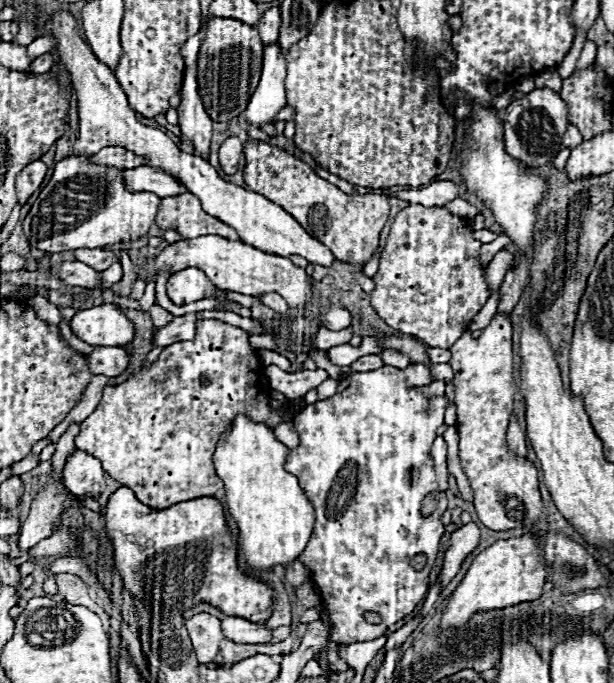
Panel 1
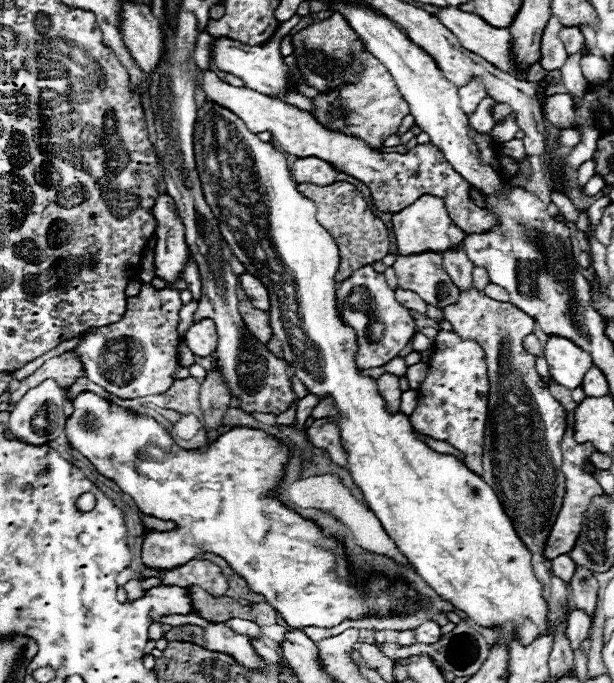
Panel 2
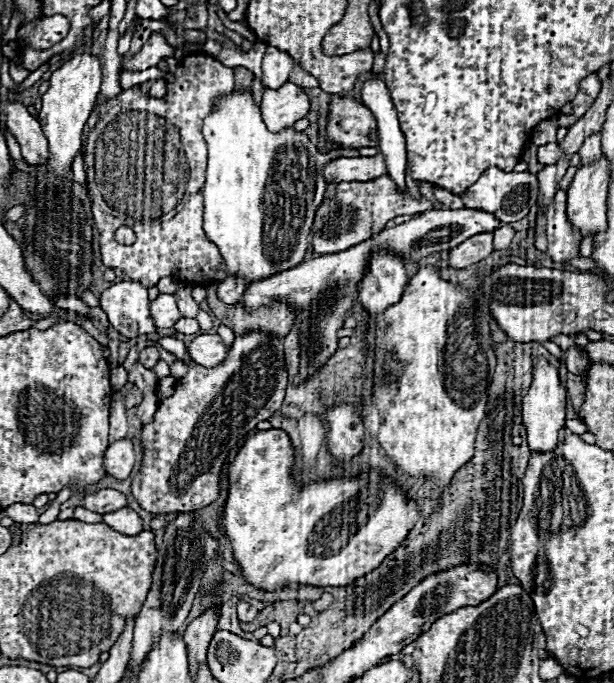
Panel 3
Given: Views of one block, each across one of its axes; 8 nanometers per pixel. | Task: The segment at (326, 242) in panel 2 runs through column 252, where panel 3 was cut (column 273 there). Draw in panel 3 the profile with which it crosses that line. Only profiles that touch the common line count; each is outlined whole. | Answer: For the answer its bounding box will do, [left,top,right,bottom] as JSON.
[202,90,336,286]

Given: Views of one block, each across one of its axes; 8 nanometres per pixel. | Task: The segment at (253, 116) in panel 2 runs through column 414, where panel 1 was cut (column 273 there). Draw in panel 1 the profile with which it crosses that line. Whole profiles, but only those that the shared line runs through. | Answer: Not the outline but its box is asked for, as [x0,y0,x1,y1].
[244,140,390,264]

